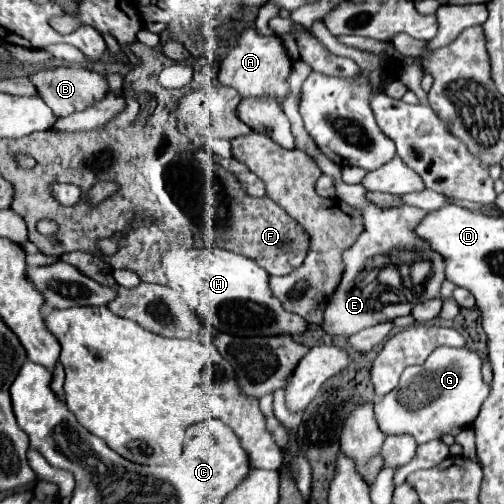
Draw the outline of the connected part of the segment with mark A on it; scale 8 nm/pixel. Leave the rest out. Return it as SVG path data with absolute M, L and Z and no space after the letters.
M250 26L250 28L242 30L236 46L220 62L218 80L222 86L238 90L242 98L276 96L276 100L282 104L290 92L290 84L288 84L290 70L292 70L292 60L286 52L282 40L276 36L262 36L262 34L258 34L256 26Z

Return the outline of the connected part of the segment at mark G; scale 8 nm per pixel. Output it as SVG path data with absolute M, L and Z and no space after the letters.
M436 348L426 358L424 364L408 366L400 376L400 384L388 396L384 396L384 400L380 400L376 404L374 414L376 414L378 428L384 434L410 434L410 436L414 436L414 440L418 444L440 438L444 432L454 436L462 428L468 428L468 424L472 424L474 418L478 416L480 406L484 404L484 400L488 398L488 392L490 392L490 388L482 380L480 368L482 368L480 356L468 348Z

